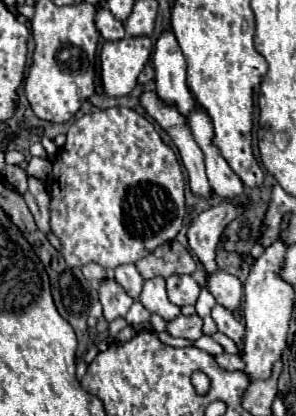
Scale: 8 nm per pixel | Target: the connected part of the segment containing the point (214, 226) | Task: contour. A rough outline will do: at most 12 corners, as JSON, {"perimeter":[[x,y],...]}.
{"perimeter":[[223,201],[199,213],[189,229],[189,251],[217,271],[215,251],[223,229],[241,213]]}

